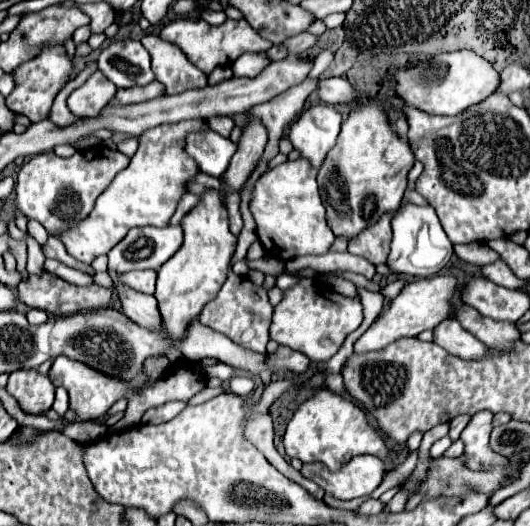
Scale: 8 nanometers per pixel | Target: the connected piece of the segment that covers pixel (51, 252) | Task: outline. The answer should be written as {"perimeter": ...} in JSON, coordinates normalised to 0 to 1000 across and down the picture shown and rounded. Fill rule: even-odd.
{"perimeter":[[[91,451],[87,466],[79,466],[79,477],[83,477],[83,485],[87,485],[91,492],[109,492],[109,496],[125,500],[128,508],[140,508],[140,511],[151,511],[151,515],[162,515],[162,519],[170,515],[170,508],[155,504],[151,496],[140,496],[140,489],[128,485],[128,477],[125,477],[121,466],[117,466],[117,458],[106,454],[106,451]]]}

